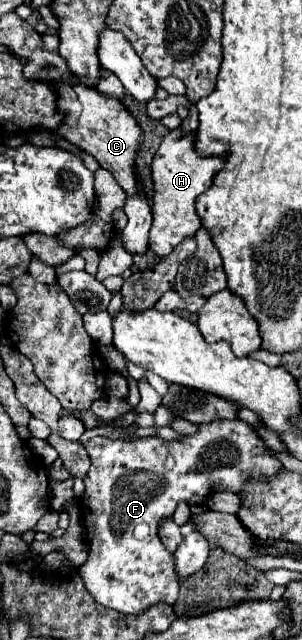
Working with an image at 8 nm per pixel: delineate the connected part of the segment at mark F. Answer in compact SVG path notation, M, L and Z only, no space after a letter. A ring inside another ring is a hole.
M238 418L198 424L196 434L184 434L180 440L174 442L164 442L160 436L130 436L118 440L94 436L84 444L84 448L92 460L90 472L84 478L86 492L80 500L80 506L84 508L82 522L88 534L88 560L82 568L78 568L78 572L96 602L122 614L140 614L152 604L166 602L172 606L178 600L180 578L176 574L174 554L170 554L158 538L158 528L166 518L172 518L180 502L190 502L192 496L208 498L216 492L240 494L248 482L270 480L284 470L282 462L256 434L256 428ZM180 444L186 446L178 452Z

